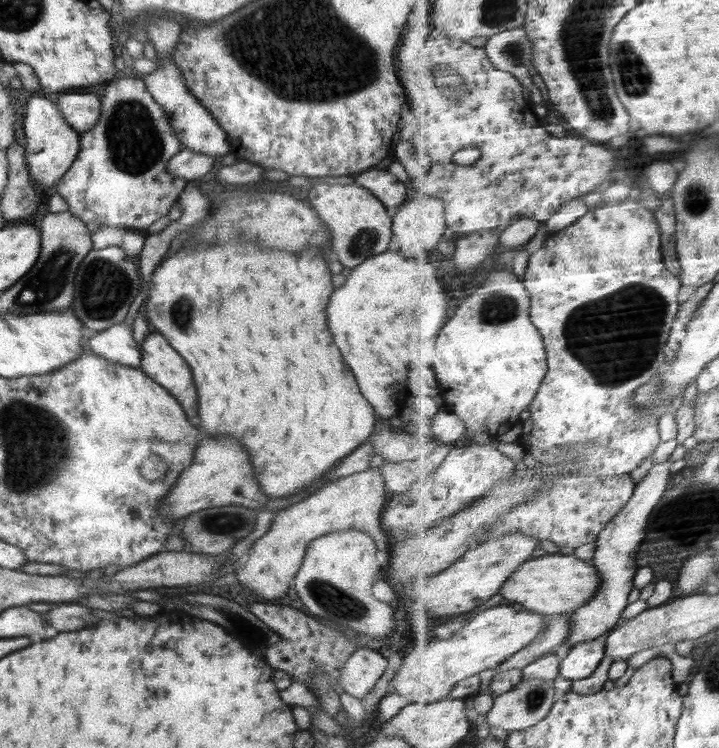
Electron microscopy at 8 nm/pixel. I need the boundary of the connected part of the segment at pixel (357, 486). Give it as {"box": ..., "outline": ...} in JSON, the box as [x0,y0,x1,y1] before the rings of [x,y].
{"box":[235,467,392,598],"outline":[[[369,467],[362,473],[336,479],[326,487],[292,506],[279,510],[272,521],[270,529],[255,540],[248,555],[235,570],[235,578],[239,584],[250,588],[262,598],[280,598],[294,584],[294,578],[301,568],[308,543],[336,531],[356,529],[368,533],[377,544],[380,556],[387,561],[390,555],[392,540],[380,528],[380,514],[391,499],[384,486],[384,480],[378,470]]]}

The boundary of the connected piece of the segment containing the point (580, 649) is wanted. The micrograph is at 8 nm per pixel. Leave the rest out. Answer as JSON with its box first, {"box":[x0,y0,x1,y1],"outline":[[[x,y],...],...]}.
{"box":[561,637,609,680],"outline":[[[609,637],[580,643],[574,646],[563,660],[561,675],[568,680],[582,680],[592,676],[607,657]]]}

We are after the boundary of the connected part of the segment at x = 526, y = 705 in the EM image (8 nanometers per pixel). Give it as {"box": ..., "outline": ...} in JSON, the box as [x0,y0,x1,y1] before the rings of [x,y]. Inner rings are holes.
{"box":[486,678,557,732],"outline":[[[525,678],[514,690],[498,695],[494,708],[486,715],[487,722],[493,728],[503,728],[508,732],[529,730],[540,724],[553,710],[557,703],[555,681],[542,678]]]}

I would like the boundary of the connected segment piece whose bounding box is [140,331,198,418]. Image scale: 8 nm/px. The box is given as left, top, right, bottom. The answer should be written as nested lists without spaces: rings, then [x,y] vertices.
[[[158,331],[149,333],[141,344],[140,368],[180,404],[186,418],[198,418],[198,396],[188,364],[174,352]]]

